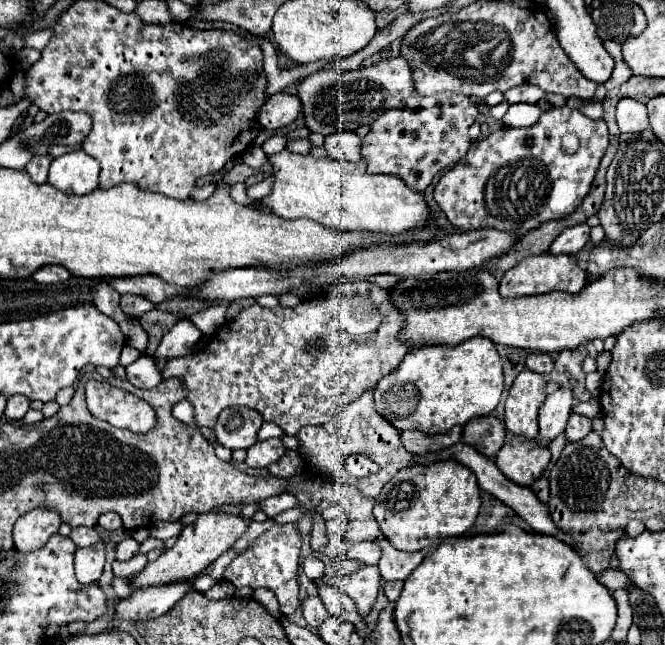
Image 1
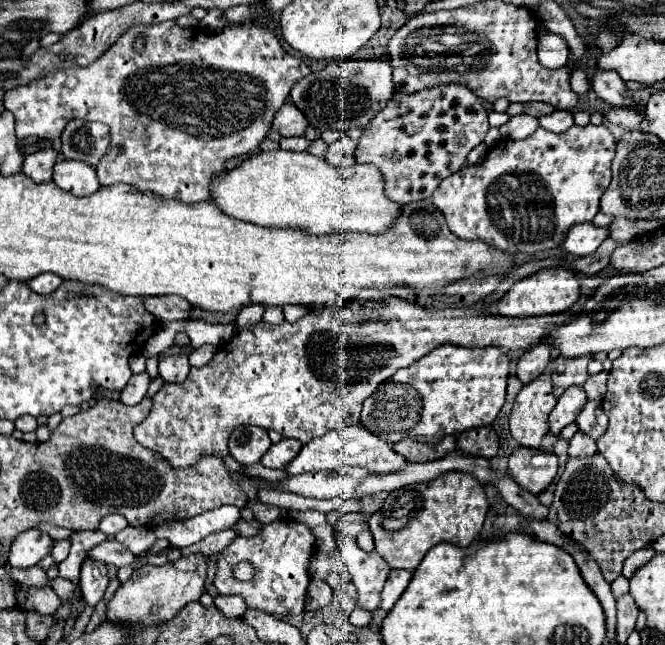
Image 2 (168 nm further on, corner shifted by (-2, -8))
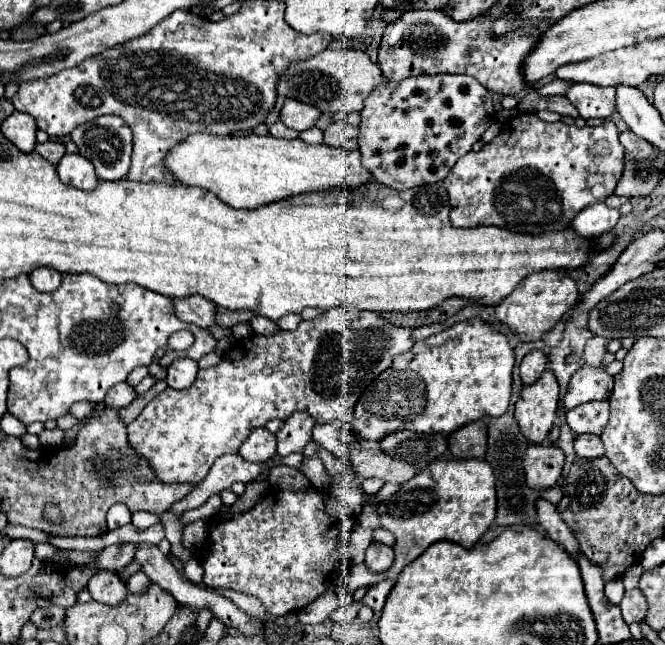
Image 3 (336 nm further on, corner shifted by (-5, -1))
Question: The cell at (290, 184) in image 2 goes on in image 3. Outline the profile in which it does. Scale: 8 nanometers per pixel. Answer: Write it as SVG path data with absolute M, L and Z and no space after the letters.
M192 135L172 149L166 161L174 177L184 185L212 191L220 201L236 209L256 209L294 195L322 193L340 185L360 191L372 175L360 163L360 151L332 149L328 145L308 145L302 139L276 139L272 135Z

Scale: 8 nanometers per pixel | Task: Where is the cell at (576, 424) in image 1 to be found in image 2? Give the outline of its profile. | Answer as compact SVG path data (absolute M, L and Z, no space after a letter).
M577 432L571 440L569 440L569 456L577 456L577 458L585 458L585 456L593 456L597 452L597 444L591 436Z

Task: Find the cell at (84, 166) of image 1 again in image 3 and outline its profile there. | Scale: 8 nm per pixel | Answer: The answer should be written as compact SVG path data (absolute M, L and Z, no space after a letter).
M66 153L58 163L60 181L84 191L92 191L98 185L98 177L94 173L94 165L82 157L80 153Z

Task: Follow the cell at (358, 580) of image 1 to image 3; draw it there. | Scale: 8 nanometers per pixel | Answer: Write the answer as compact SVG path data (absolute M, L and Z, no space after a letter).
M372 543L368 549L366 549L366 559L364 559L366 567L372 571L372 573L386 573L392 563L394 563L394 551L392 547L388 545L382 545L382 543Z

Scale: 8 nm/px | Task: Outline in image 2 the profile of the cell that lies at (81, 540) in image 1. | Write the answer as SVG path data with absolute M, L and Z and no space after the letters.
M107 540L107 542L99 544L99 546L95 546L89 552L89 556L93 560L105 562L105 564L113 564L117 568L121 568L121 566L129 566L133 570L137 568L137 556L131 550L127 550L123 544L119 544L117 540Z

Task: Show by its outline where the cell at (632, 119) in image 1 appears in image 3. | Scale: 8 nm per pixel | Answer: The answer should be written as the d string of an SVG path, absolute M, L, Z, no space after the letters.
M574 83L566 97L578 109L580 117L600 117L608 119L616 113L616 91L614 87L600 87L600 85L580 85Z

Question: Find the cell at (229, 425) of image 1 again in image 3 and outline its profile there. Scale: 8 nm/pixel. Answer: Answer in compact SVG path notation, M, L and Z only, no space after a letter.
M256 427L250 431L246 441L238 451L246 461L264 463L266 459L276 455L276 435L272 435L266 427Z

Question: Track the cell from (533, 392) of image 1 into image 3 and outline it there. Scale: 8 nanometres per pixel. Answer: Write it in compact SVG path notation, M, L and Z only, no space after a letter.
M544 371L532 385L524 385L514 417L530 443L542 443L556 421L560 389L552 371Z

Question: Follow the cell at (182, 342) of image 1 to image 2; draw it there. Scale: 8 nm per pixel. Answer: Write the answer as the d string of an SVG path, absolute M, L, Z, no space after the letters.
M169 356L159 362L159 376L163 378L163 382L179 384L187 378L189 368L191 366L187 362L187 356Z

